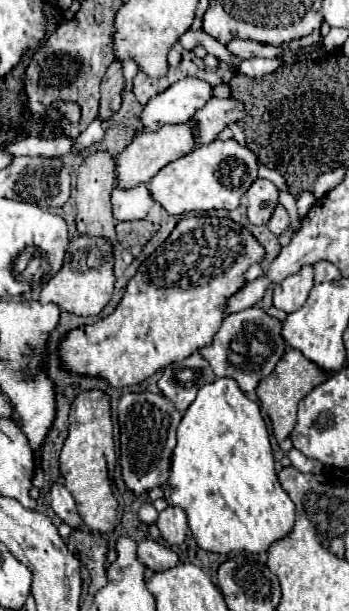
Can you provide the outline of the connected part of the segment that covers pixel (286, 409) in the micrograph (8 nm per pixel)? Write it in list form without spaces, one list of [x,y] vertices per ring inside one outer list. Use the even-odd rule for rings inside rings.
[[[287,349],[285,355],[281,357],[281,361],[275,365],[273,373],[263,377],[255,389],[257,401],[261,405],[261,409],[267,413],[269,421],[273,423],[273,433],[275,439],[281,443],[285,437],[289,437],[289,433],[295,427],[295,417],[297,417],[297,403],[319,383],[323,383],[327,379],[325,371],[317,371],[317,367],[313,367],[313,363],[309,363],[299,351]]]

